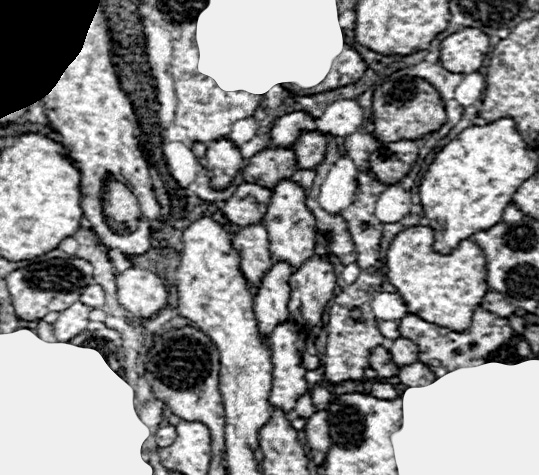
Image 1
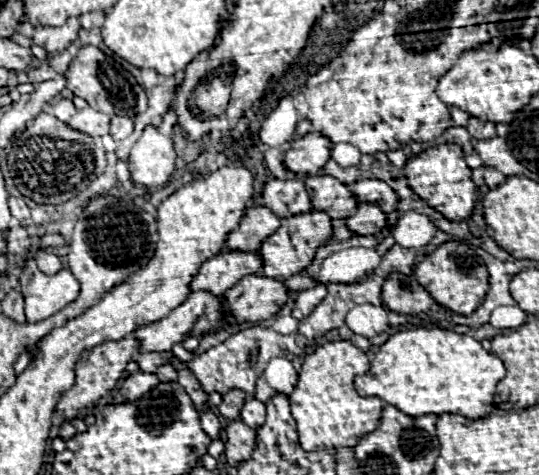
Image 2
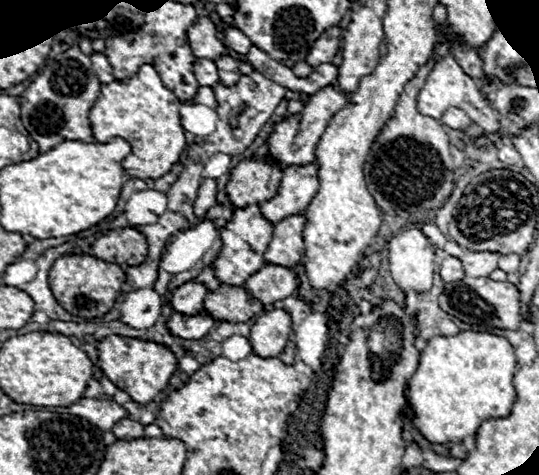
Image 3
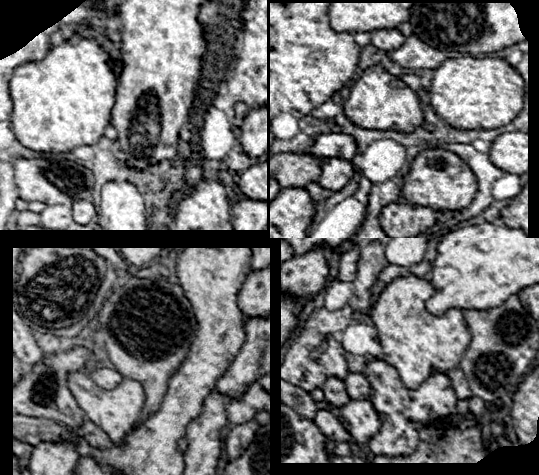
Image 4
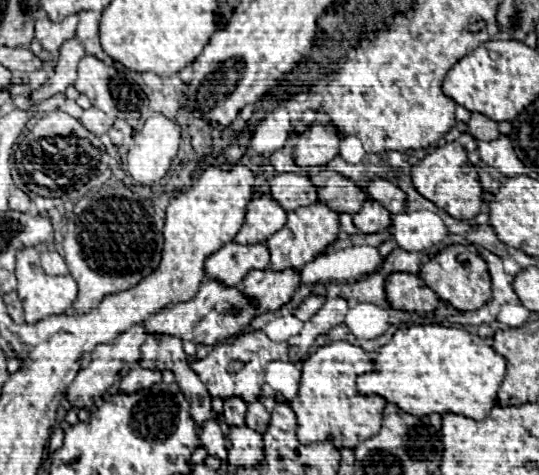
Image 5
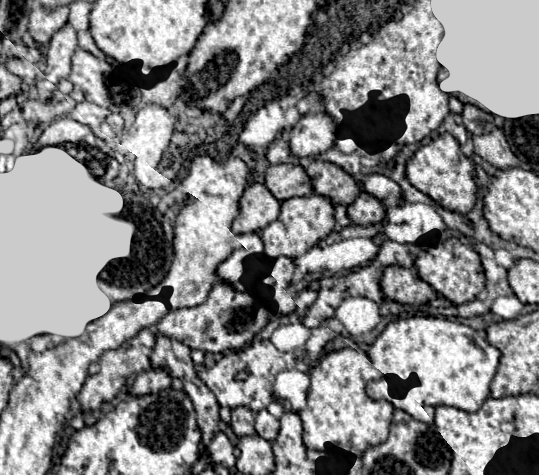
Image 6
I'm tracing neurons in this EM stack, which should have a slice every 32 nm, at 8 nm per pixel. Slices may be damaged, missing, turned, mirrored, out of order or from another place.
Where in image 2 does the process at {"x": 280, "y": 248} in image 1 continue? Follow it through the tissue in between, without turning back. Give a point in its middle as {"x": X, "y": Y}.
{"x": 287, "y": 253}

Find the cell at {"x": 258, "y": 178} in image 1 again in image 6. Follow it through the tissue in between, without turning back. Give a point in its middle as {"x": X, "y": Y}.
{"x": 328, "y": 180}

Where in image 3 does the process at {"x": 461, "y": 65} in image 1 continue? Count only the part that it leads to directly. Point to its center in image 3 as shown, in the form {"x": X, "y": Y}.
{"x": 9, "y": 308}

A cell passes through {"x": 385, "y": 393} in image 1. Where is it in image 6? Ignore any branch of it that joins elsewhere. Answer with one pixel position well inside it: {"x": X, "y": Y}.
{"x": 221, "y": 448}

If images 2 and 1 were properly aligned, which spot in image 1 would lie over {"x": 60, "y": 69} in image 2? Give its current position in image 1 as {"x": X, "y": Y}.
{"x": 12, "y": 314}

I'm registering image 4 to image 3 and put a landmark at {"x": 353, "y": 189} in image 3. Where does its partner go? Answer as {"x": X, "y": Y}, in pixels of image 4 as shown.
{"x": 202, "y": 301}

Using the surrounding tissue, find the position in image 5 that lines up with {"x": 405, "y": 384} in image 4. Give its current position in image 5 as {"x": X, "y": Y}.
{"x": 298, "y": 437}

